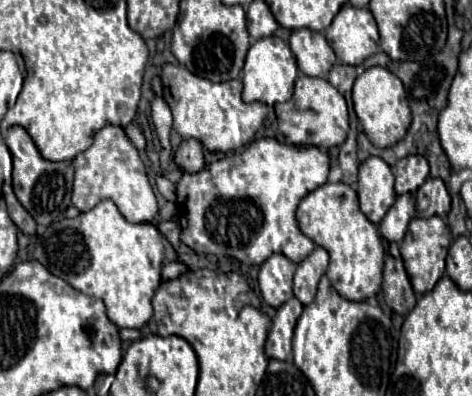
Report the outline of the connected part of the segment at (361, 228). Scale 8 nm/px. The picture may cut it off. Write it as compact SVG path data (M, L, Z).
M326 182L324 186L310 192L296 210L296 220L300 230L312 238L318 246L326 248L330 254L330 266L326 276L346 300L368 300L376 296L382 286L382 268L384 268L384 246L374 222L370 222L360 206L356 192L344 184Z

